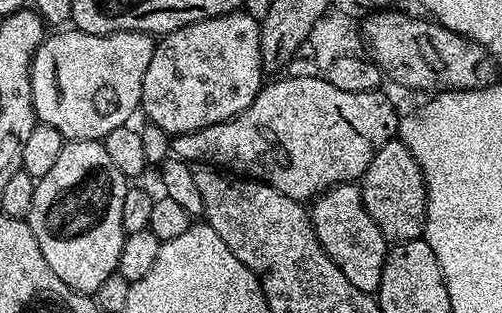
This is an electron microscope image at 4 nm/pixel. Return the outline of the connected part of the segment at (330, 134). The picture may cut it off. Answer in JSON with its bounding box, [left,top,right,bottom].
[171,76,399,204]

